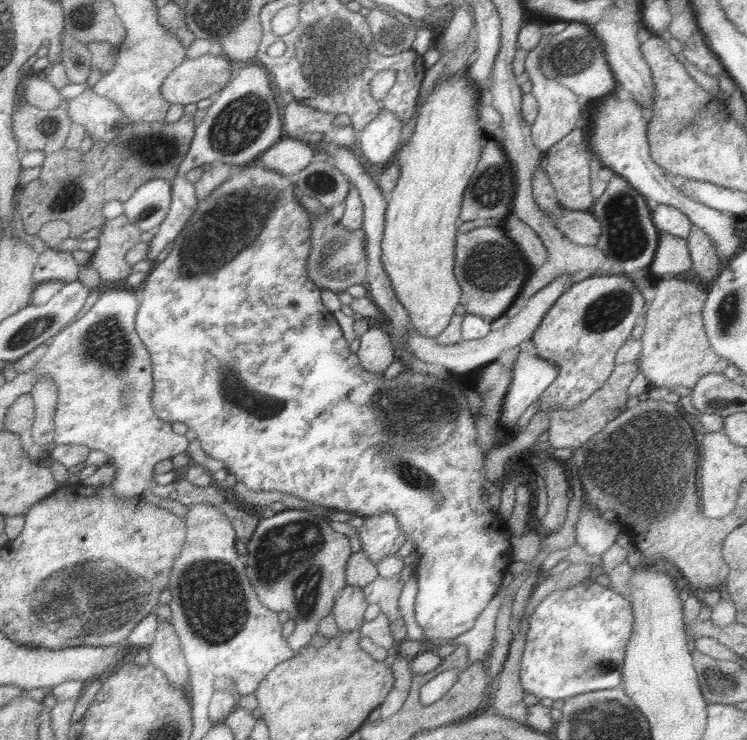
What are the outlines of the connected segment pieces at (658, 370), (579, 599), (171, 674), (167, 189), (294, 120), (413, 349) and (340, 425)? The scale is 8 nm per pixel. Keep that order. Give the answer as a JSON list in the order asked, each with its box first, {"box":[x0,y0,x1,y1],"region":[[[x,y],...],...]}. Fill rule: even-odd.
[{"box":[639,280,731,390],"region":[[[661,280],[653,288],[655,298],[649,304],[647,314],[643,316],[645,330],[639,338],[643,344],[643,350],[639,354],[639,372],[649,380],[651,388],[667,390],[673,384],[685,386],[693,390],[697,382],[707,374],[723,374],[727,366],[731,366],[731,360],[721,358],[713,352],[705,326],[701,310],[707,300],[707,288],[693,282],[681,282],[681,280]]]},{"box":[519,578,633,700],"region":[[[587,578],[583,582],[571,584],[567,588],[553,590],[533,608],[533,616],[529,616],[529,628],[523,642],[519,684],[525,694],[535,696],[537,700],[569,700],[587,692],[601,692],[621,686],[621,666],[625,658],[625,646],[631,636],[633,614],[631,602],[611,590],[609,586],[601,586],[595,578]]]},{"box":[147,618,189,688],"region":[[[159,618],[155,638],[147,650],[149,650],[149,664],[153,668],[163,670],[171,686],[183,688],[189,684],[189,668],[181,652],[181,640],[175,628],[167,620]]]},{"box":[123,178,171,234],"region":[[[157,178],[133,190],[133,196],[123,204],[123,214],[129,224],[135,224],[139,232],[145,234],[155,232],[161,226],[169,208],[171,208],[171,182]]]},{"box":[281,102,357,146],"region":[[[289,102],[285,106],[281,106],[283,112],[283,132],[287,134],[287,138],[303,138],[305,132],[319,132],[321,136],[329,134],[329,138],[333,138],[333,142],[343,144],[343,146],[357,146],[357,132],[353,128],[353,124],[349,126],[335,126],[333,120],[337,114],[331,112],[319,112],[311,106],[299,104],[299,102]]]},{"box":[407,274,575,374],"region":[[[563,274],[563,276],[557,276],[551,284],[547,284],[545,288],[541,288],[537,294],[533,294],[527,304],[519,310],[519,314],[515,314],[513,318],[509,318],[509,322],[499,328],[499,330],[491,330],[487,336],[483,338],[477,338],[477,340],[459,340],[457,344],[451,344],[451,346],[443,346],[443,344],[437,344],[433,338],[425,338],[421,334],[417,334],[417,330],[409,330],[407,334],[407,350],[419,358],[421,362],[427,362],[427,364],[439,364],[443,368],[447,368],[449,372],[457,372],[457,374],[465,374],[465,372],[471,372],[471,370],[477,370],[477,368],[483,368],[485,364],[497,360],[505,350],[509,348],[515,348],[515,346],[521,346],[523,340],[531,340],[533,334],[537,332],[541,320],[545,318],[545,314],[549,312],[549,308],[557,302],[557,298],[563,294],[565,288],[571,288],[569,282],[573,282],[573,276],[575,274]]]},{"box":[135,160,511,644],"region":[[[253,160],[251,164],[245,164],[243,168],[235,170],[219,188],[213,190],[205,200],[197,202],[191,218],[185,222],[183,230],[173,240],[173,248],[167,254],[163,262],[157,262],[157,266],[147,272],[147,278],[141,282],[143,286],[143,298],[139,298],[141,306],[135,316],[135,330],[143,342],[143,346],[151,354],[153,364],[153,412],[159,420],[165,420],[169,424],[181,422],[189,430],[195,430],[197,440],[201,442],[201,450],[213,458],[225,464],[225,470],[237,478],[237,482],[243,482],[253,492],[281,492],[291,494],[299,500],[307,500],[325,508],[333,508],[337,512],[355,512],[361,518],[367,516],[379,516],[385,512],[391,512],[397,516],[397,524],[403,530],[403,534],[415,542],[415,550],[423,554],[419,558],[417,568],[417,598],[415,598],[415,622],[423,628],[425,638],[437,644],[445,644],[473,628],[475,620],[481,616],[489,600],[495,596],[503,576],[505,568],[511,562],[511,546],[509,546],[509,534],[503,530],[505,522],[499,514],[491,514],[489,508],[481,502],[481,490],[485,490],[485,470],[483,470],[483,454],[477,444],[477,432],[471,408],[465,400],[465,390],[461,390],[459,384],[443,384],[443,380],[423,374],[413,374],[411,370],[403,370],[397,378],[391,382],[385,376],[375,376],[361,368],[359,356],[349,350],[349,344],[343,340],[341,328],[333,314],[323,306],[319,294],[323,292],[315,282],[307,276],[307,258],[311,252],[311,224],[313,216],[307,214],[303,204],[299,204],[299,190],[295,188],[295,182],[291,176],[281,176],[273,170],[265,170],[259,160]],[[241,250],[249,250],[247,258],[251,262],[245,264],[227,264],[233,260],[235,254]]]}]

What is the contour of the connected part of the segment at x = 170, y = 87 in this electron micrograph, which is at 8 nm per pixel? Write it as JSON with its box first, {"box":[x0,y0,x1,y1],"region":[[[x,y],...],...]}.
{"box":[161,54,237,106],"region":[[[205,54],[205,56],[193,58],[193,60],[187,58],[183,64],[173,68],[173,72],[169,72],[165,82],[161,84],[161,94],[169,104],[183,104],[183,106],[197,104],[199,100],[205,100],[209,96],[215,98],[215,94],[219,94],[231,82],[235,72],[237,72],[237,66],[225,54],[221,54],[221,56]]]}

